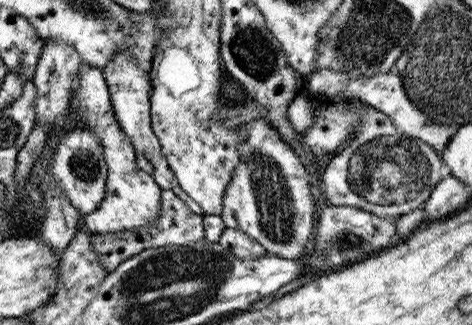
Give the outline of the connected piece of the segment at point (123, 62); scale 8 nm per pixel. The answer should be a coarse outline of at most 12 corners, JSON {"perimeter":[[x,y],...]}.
{"perimeter":[[134,57],[102,67],[116,120],[152,178],[204,215],[171,172],[151,127],[151,79]]}

